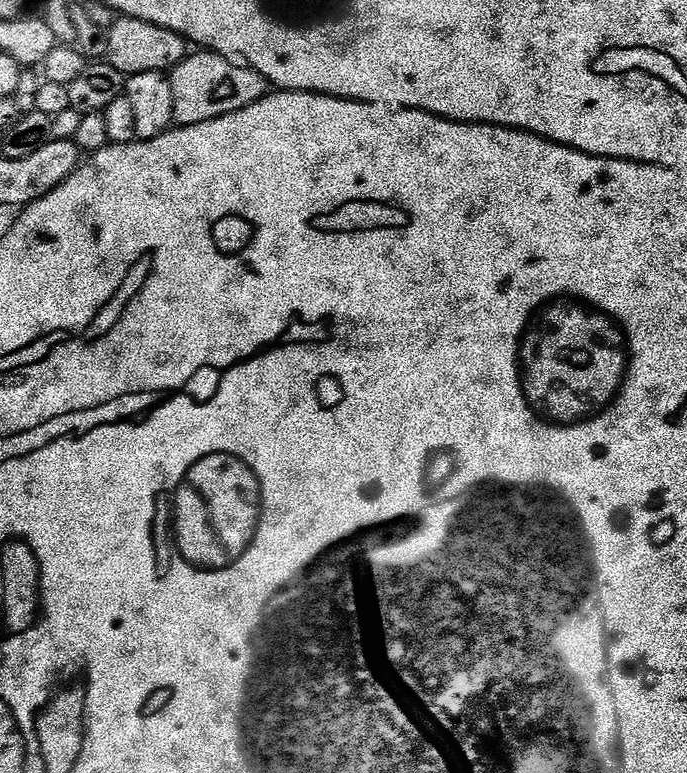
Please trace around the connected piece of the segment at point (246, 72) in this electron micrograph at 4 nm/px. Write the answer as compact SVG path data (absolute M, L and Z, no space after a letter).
M196 50L185 56L183 62L172 69L170 79L174 90L174 121L180 126L210 122L222 114L242 110L265 99L270 92L270 85L262 78L262 74L207 50Z

